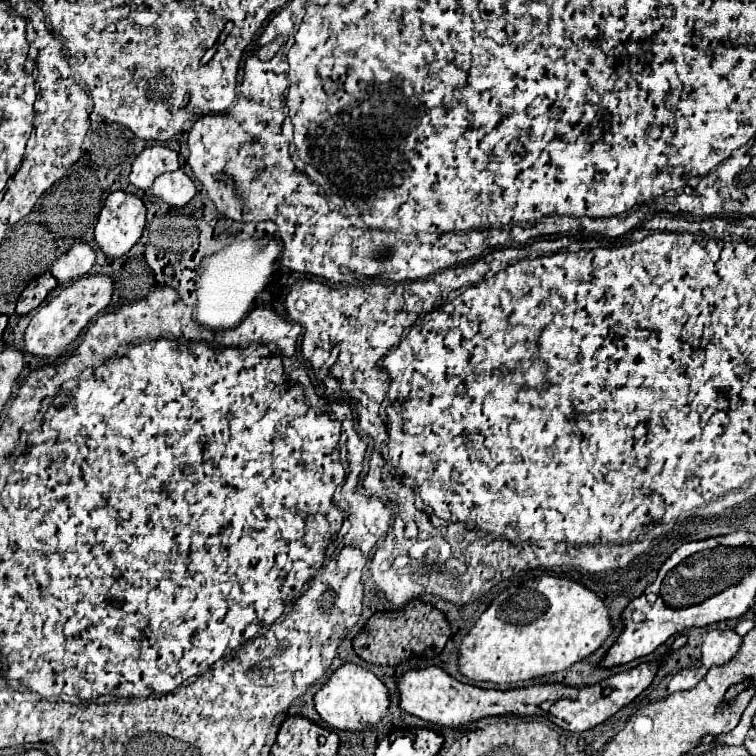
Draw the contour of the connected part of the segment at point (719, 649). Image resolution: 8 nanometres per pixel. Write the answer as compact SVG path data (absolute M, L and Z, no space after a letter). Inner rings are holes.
M708 630L702 642L702 664L706 668L714 664L726 664L736 654L742 638L734 630Z

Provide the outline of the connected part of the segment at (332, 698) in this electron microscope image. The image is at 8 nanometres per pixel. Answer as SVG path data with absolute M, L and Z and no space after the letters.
M342 664L332 672L328 682L314 694L314 708L320 718L338 730L364 730L384 718L388 712L388 690L386 686L366 668L358 664Z

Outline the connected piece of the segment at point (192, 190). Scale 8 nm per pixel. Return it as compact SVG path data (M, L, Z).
M176 170L160 174L152 184L152 192L158 198L162 198L166 204L182 208L196 194L196 186L184 170Z

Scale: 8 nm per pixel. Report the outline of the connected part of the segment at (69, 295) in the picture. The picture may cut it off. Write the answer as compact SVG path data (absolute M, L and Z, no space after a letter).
M90 274L90 276L84 276L76 282L70 282L58 296L54 296L44 308L40 308L28 328L26 328L26 336L24 336L24 344L26 344L26 352L36 356L36 358L42 358L42 360L48 360L48 362L54 362L58 360L66 348L78 338L78 334L82 332L82 328L98 314L102 312L110 298L112 298L112 278L106 276L106 274Z

